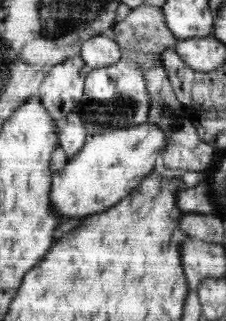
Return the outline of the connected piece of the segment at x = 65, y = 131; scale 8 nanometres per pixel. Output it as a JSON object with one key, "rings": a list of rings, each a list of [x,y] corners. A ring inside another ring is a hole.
{"rings":[[[76,111],[55,120],[59,135],[59,145],[68,157],[76,155],[89,137],[84,121]]]}

